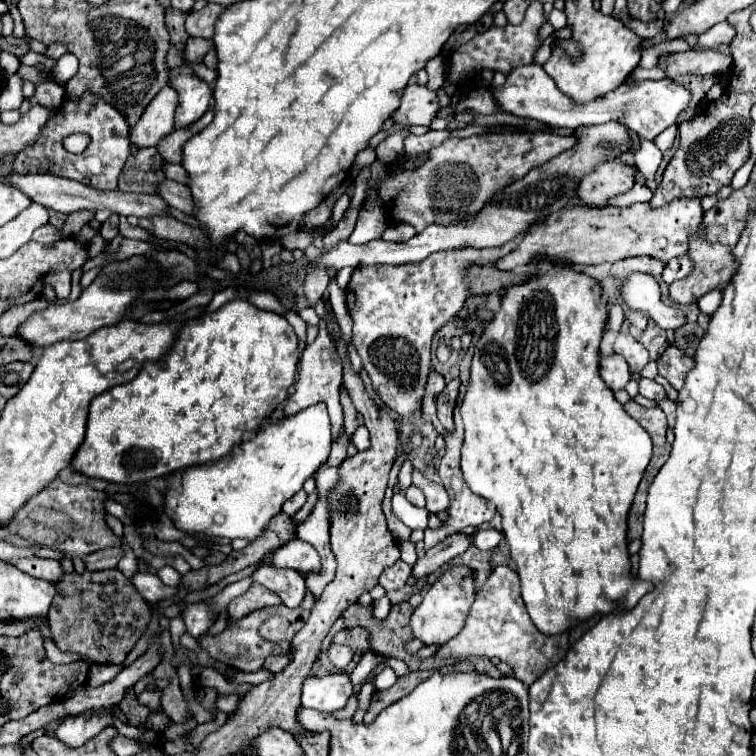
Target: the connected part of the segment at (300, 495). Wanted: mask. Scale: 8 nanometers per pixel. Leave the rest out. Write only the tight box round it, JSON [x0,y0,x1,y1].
[282,491,306,515]

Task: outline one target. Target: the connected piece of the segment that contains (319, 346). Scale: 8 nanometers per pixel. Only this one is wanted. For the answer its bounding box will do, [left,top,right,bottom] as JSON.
[284,321,344,441]

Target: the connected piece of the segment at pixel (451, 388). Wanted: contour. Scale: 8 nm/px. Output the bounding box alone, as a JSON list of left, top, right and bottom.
[438,379,460,431]

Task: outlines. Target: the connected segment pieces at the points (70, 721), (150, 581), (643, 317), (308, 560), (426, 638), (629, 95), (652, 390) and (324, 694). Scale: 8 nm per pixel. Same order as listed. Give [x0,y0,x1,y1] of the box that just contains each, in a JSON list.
[[54,715,112,747],[132,573,178,603],[624,309,648,329],[272,539,320,573],[412,565,476,645],[490,63,690,141],[638,379,666,401],[302,673,352,713]]

